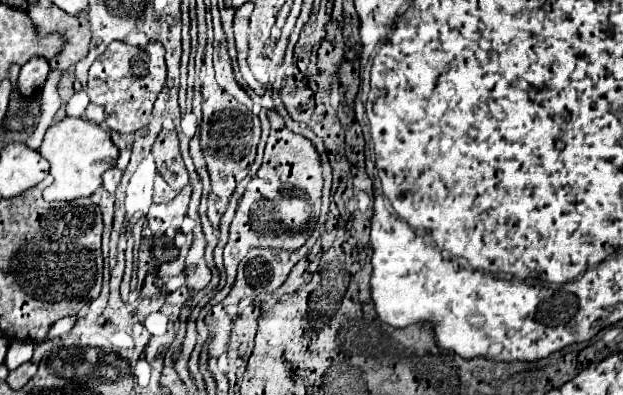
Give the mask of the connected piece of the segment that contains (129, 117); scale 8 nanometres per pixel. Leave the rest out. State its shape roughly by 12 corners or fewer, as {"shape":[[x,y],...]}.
{"shape":[[113,42],[87,94],[119,134],[149,124],[165,48]]}

